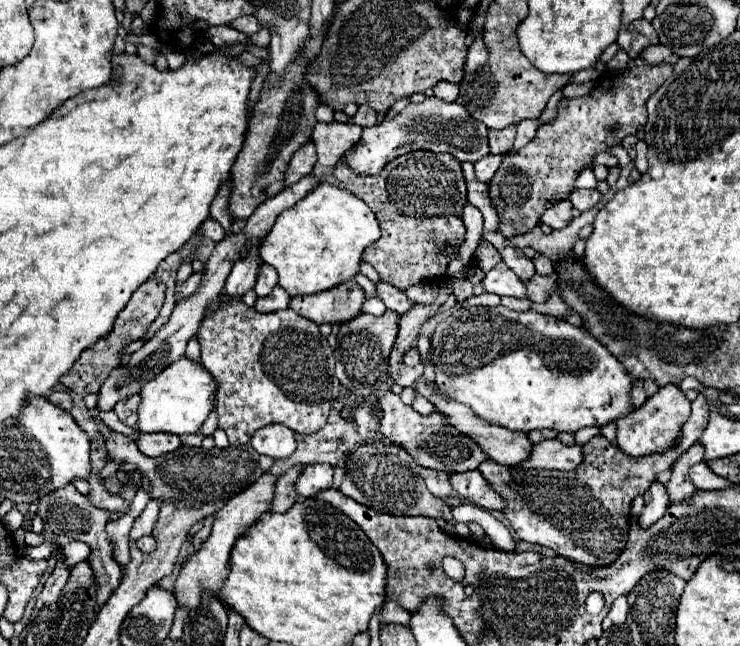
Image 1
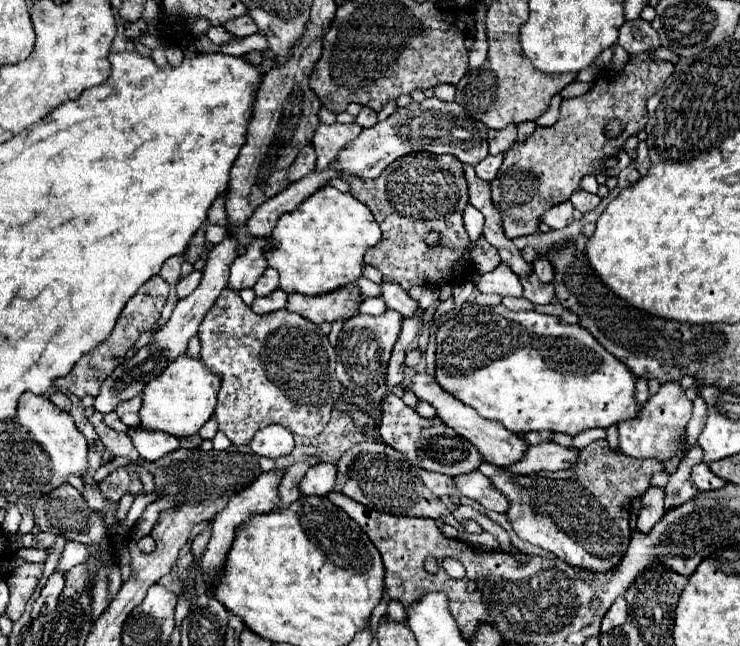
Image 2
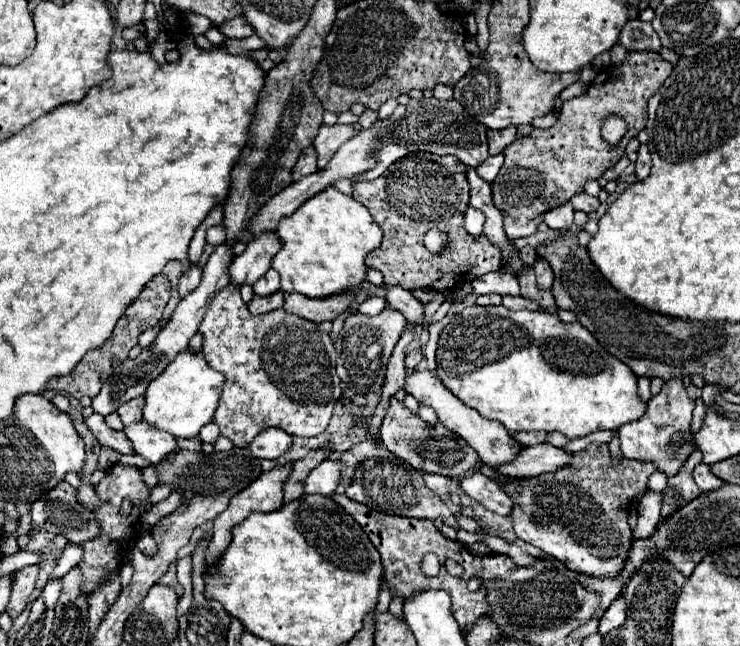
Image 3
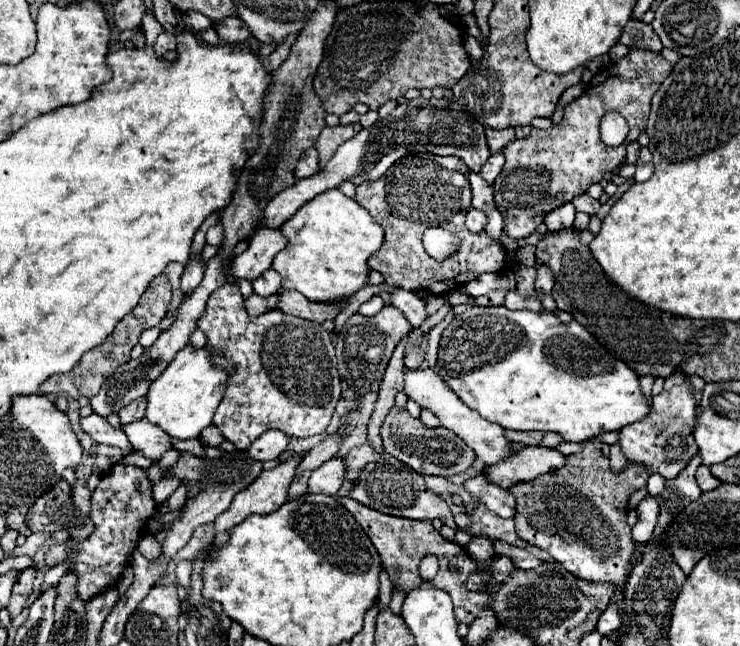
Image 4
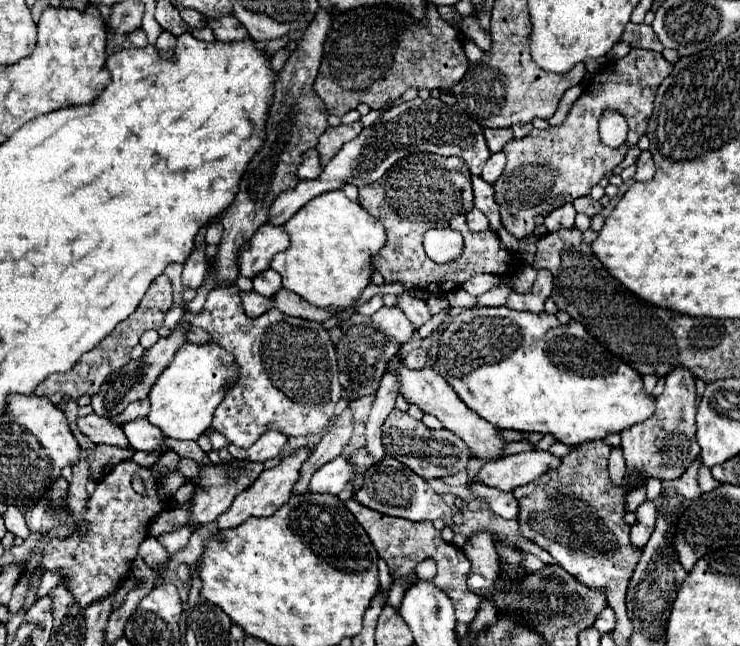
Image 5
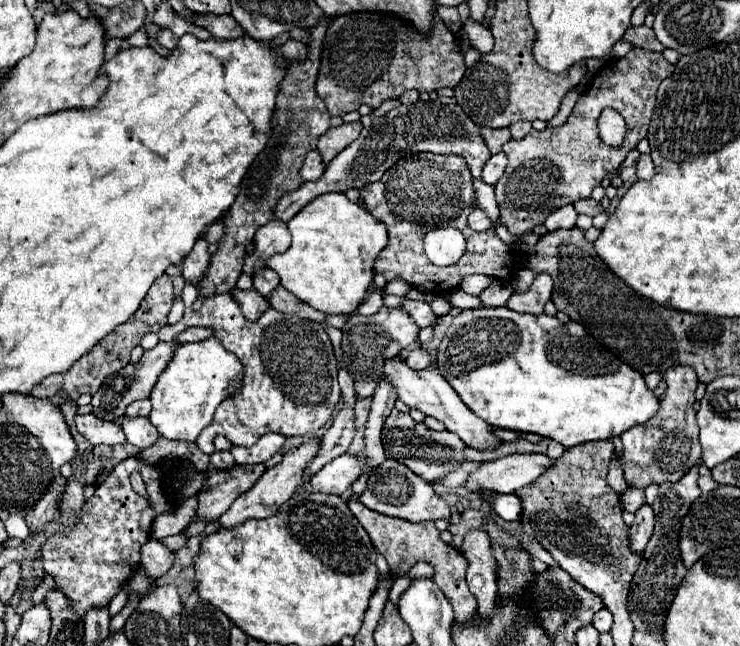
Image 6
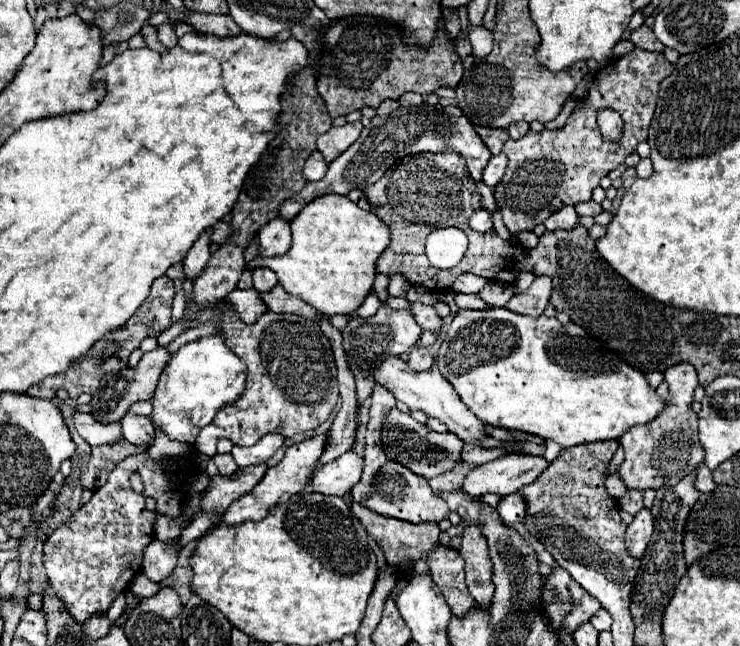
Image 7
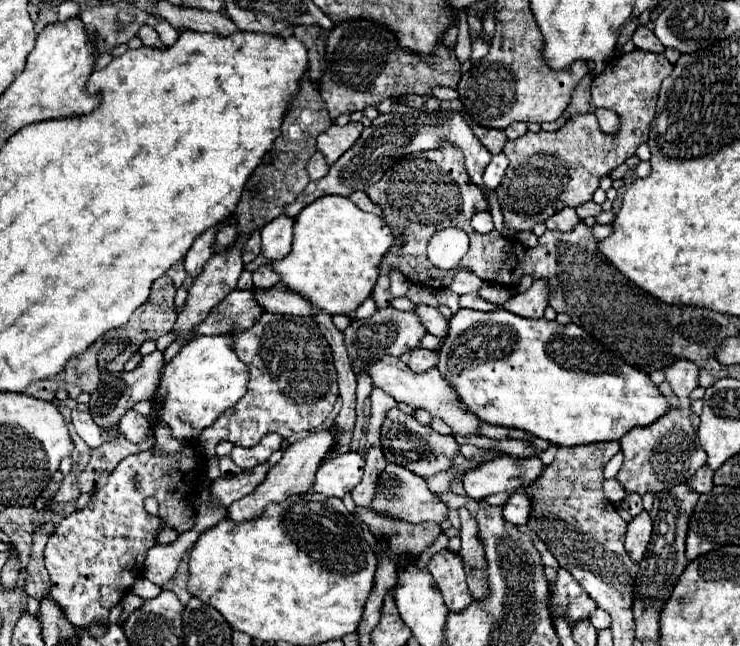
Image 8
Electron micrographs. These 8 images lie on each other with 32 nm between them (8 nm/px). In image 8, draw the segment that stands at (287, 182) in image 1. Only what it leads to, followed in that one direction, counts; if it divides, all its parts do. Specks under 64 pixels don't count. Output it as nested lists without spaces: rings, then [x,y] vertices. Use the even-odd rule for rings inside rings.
[[[314,152],[314,154],[312,154],[312,158],[308,160],[306,172],[308,172],[308,178],[310,178],[310,180],[320,180],[322,176],[326,176],[328,164],[326,164],[322,152]]]

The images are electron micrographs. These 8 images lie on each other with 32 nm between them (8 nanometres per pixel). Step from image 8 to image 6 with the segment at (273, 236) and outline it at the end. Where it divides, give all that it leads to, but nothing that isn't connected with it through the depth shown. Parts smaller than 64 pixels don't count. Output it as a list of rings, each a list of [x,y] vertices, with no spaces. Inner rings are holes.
[[[268,222],[262,228],[258,228],[254,240],[254,250],[244,256],[244,274],[256,274],[260,268],[266,268],[266,262],[270,256],[278,252],[286,252],[290,248],[290,232],[286,224],[280,222]]]

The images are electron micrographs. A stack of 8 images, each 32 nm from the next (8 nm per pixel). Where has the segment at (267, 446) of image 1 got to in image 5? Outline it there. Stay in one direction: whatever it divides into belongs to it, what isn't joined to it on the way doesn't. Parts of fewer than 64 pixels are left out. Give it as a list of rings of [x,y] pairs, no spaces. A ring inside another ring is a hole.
[[[266,432],[264,436],[260,436],[260,440],[256,440],[256,444],[252,444],[252,448],[242,450],[242,448],[236,448],[233,444],[229,444],[228,452],[234,458],[248,458],[254,462],[266,462],[266,460],[278,456],[284,450],[286,442],[288,442],[288,438],[280,436],[280,432]]]

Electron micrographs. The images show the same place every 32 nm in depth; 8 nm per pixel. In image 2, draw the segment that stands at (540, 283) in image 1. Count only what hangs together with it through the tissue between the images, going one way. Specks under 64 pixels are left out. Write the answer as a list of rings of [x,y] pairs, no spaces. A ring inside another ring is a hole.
[[[532,273],[530,276],[520,278],[521,284],[523,286],[525,298],[528,298],[530,302],[534,304],[548,304],[554,296],[554,282],[540,282],[538,276]]]

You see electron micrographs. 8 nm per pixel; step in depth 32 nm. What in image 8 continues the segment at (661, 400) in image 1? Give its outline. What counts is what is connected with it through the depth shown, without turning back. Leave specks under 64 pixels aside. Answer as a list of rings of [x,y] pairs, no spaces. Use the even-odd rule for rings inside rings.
[[[680,360],[666,368],[666,382],[678,398],[678,406],[672,406],[656,424],[648,424],[648,428],[632,428],[628,436],[620,438],[620,446],[624,452],[624,464],[616,478],[622,482],[626,492],[660,492],[670,490],[676,484],[694,476],[694,472],[706,462],[706,452],[700,448],[696,440],[698,432],[698,416],[690,410],[690,394],[698,386],[698,366]]]

